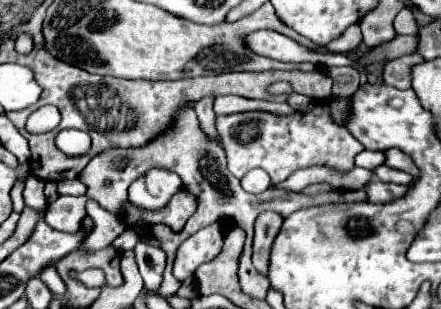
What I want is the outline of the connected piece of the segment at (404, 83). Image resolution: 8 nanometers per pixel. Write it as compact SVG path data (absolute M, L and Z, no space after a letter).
M407 54L407 56L401 56L401 58L395 58L395 60L389 60L385 62L383 66L383 84L387 86L393 86L393 88L399 88L399 90L407 90L411 86L411 66L423 62L423 58L419 54Z

